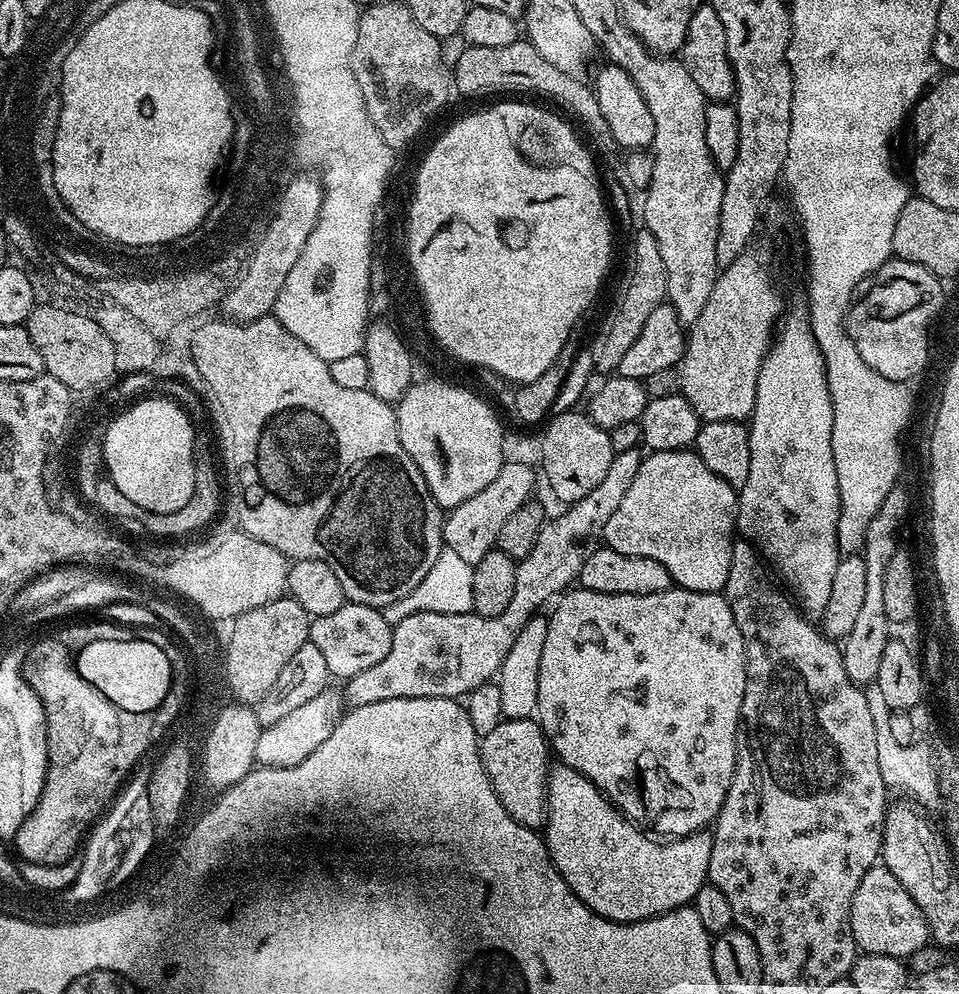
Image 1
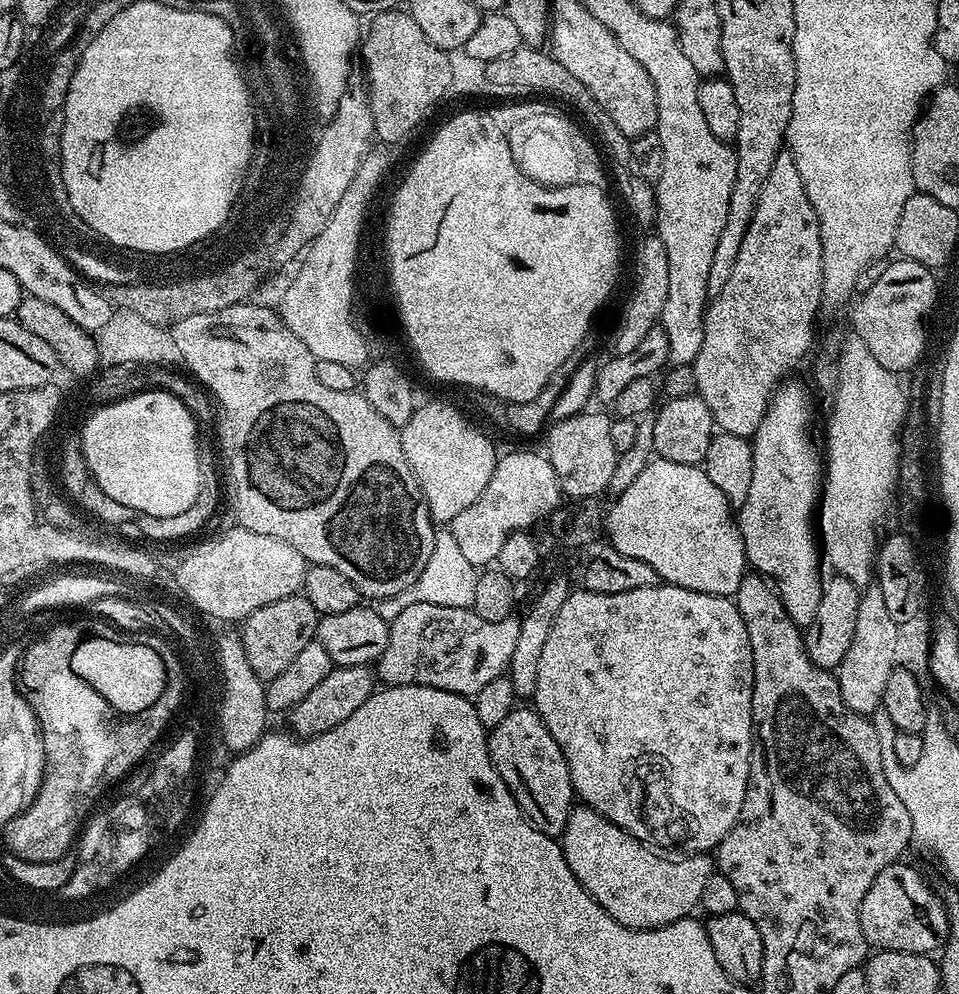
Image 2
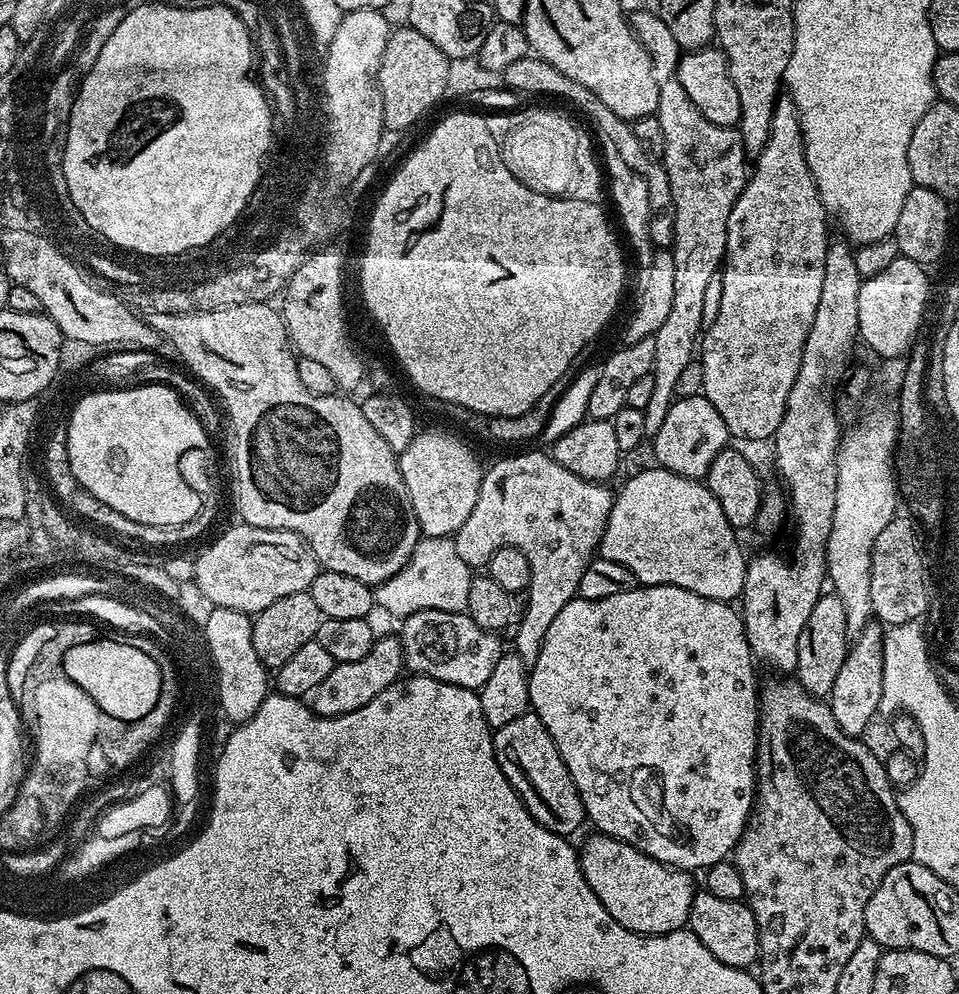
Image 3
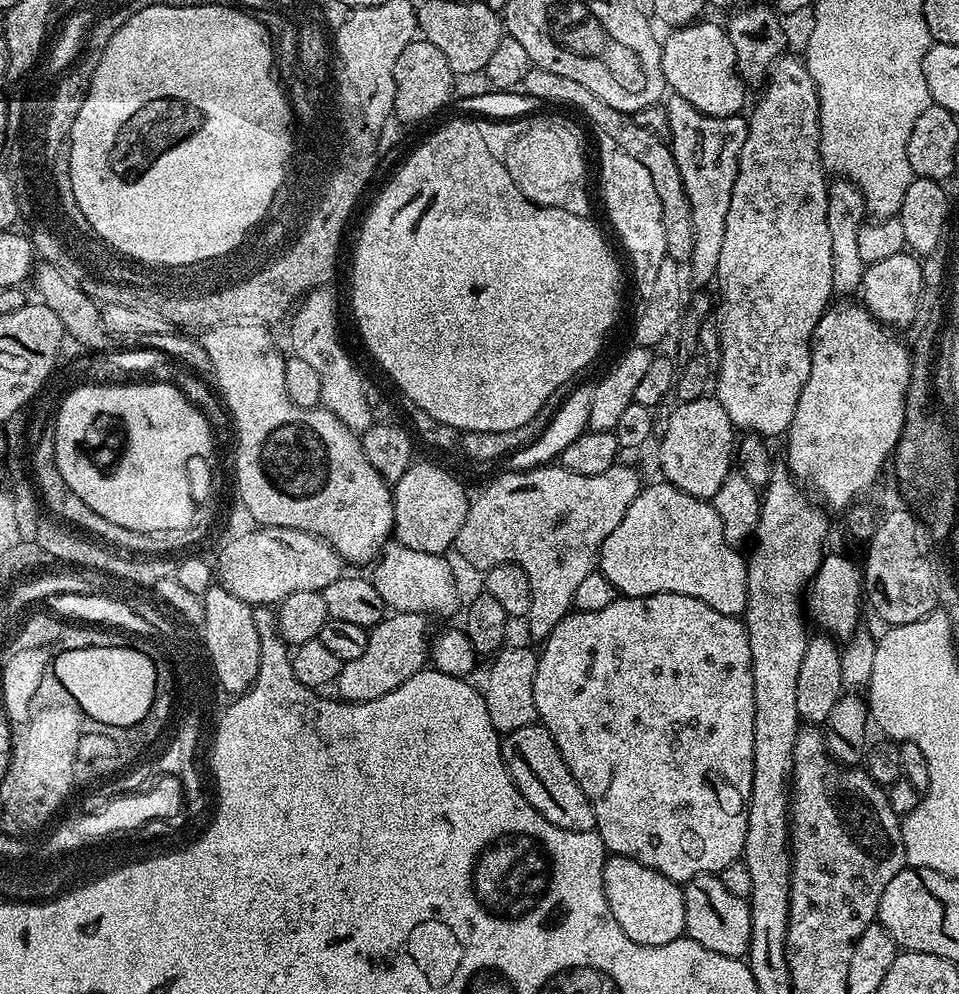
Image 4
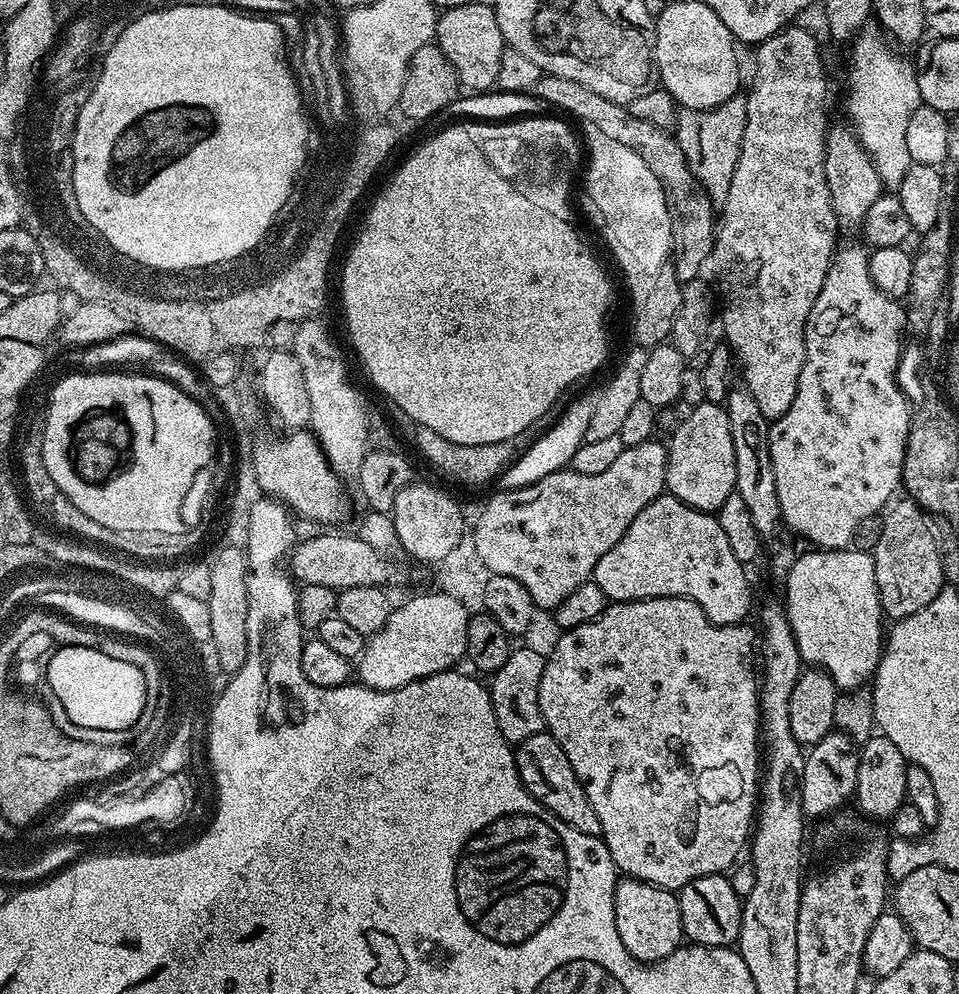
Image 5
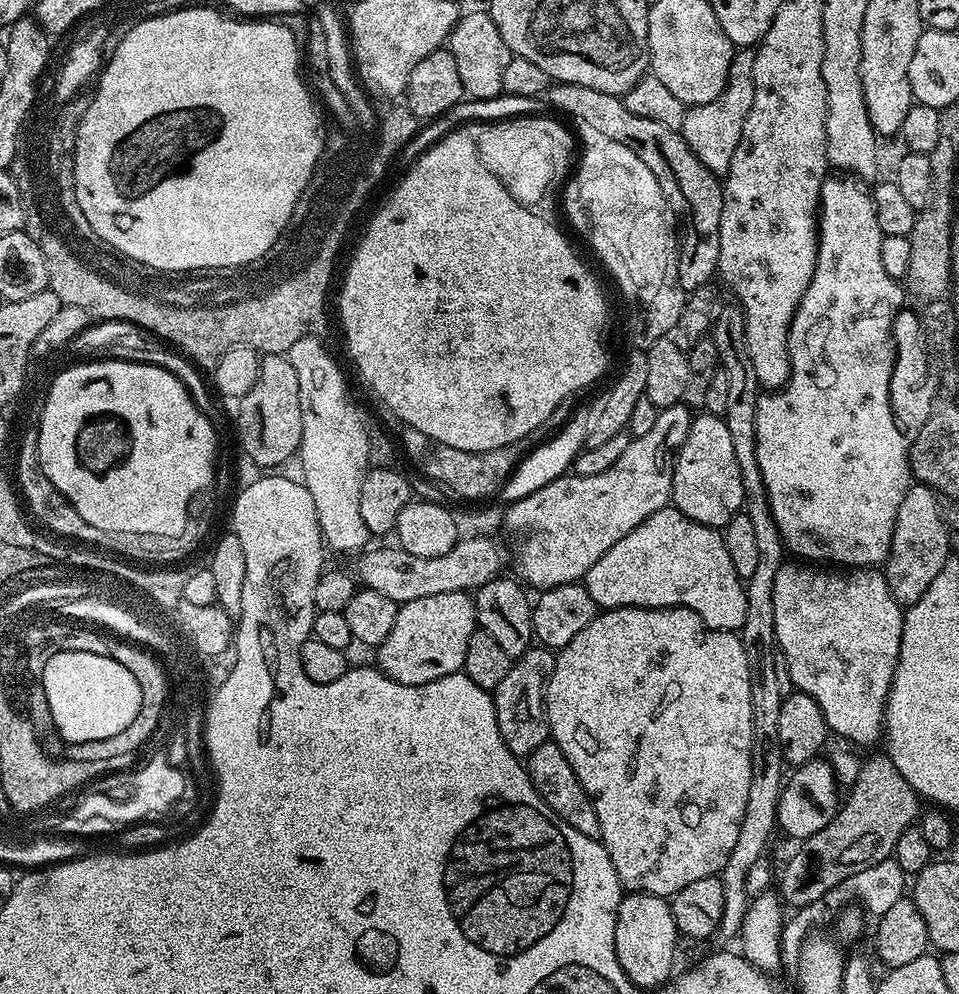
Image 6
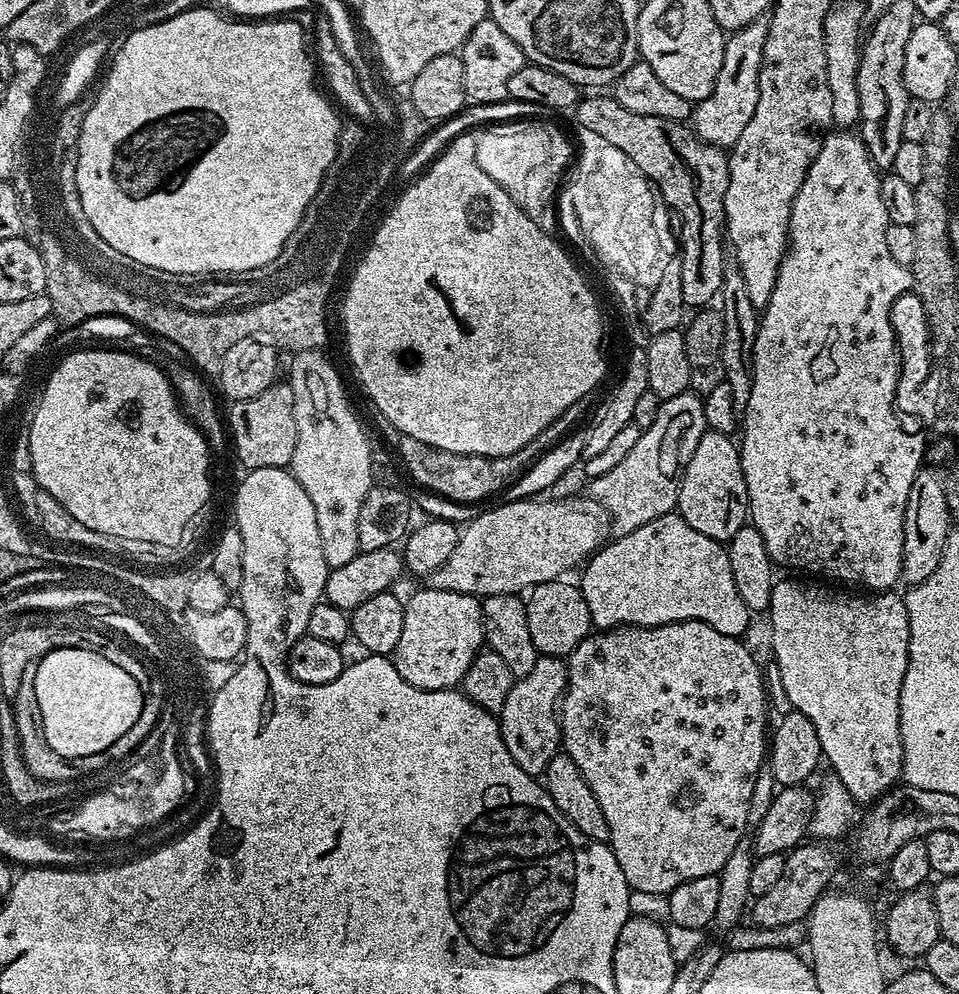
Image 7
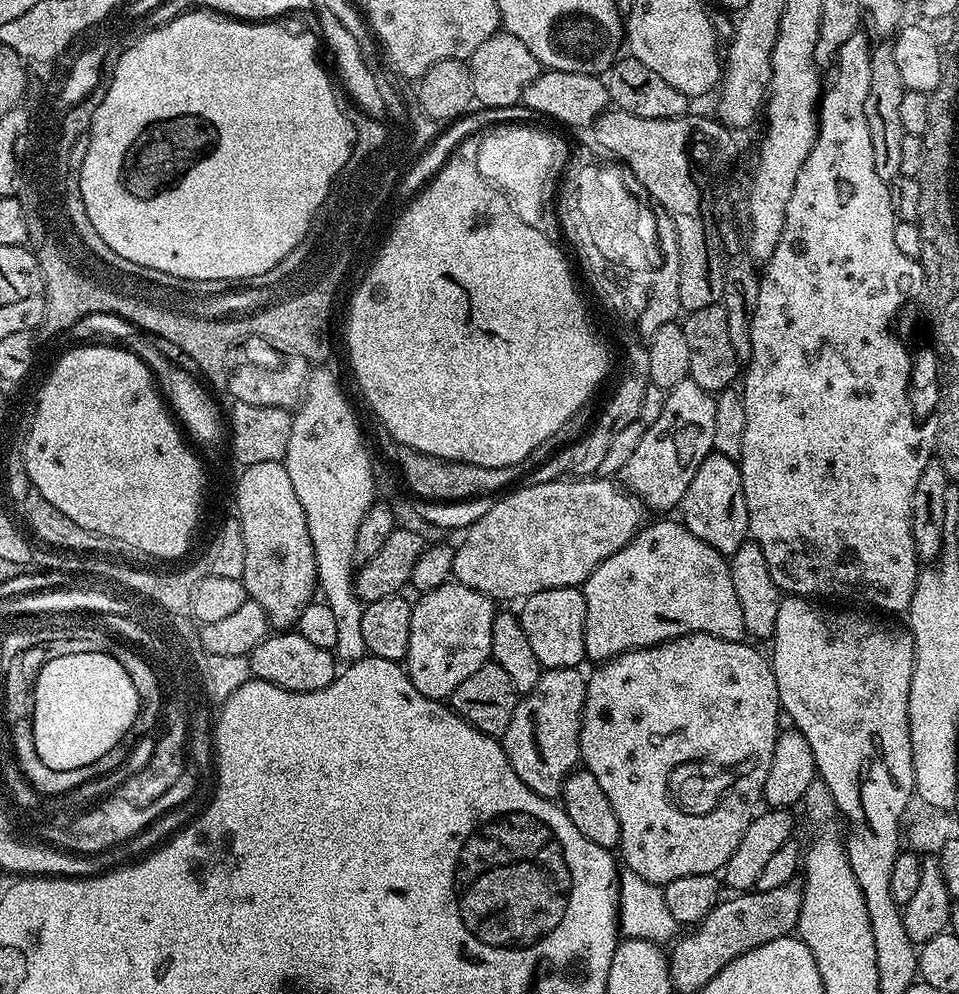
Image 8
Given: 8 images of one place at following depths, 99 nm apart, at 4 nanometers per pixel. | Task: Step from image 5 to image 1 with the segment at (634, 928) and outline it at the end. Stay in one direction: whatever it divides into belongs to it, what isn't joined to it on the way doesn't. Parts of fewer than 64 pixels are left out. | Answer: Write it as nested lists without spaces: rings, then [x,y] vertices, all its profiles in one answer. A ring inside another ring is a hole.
[[[557,763],[551,769],[548,775],[548,823],[542,829],[544,845],[566,886],[570,886],[572,893],[602,918],[619,924],[649,920],[651,916],[691,905],[692,899],[707,881],[712,849],[711,831],[692,832],[689,836],[668,838],[663,842],[651,840],[647,834],[643,827],[621,814],[600,793],[598,786],[590,782],[590,778],[578,774],[578,770],[569,764]]]

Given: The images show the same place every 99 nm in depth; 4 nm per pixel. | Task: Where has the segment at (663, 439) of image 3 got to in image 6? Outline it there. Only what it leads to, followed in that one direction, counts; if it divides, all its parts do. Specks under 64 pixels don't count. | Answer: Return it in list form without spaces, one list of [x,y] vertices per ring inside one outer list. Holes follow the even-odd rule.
[[[693,415],[690,430],[676,452],[672,467],[671,503],[679,512],[686,514],[686,518],[717,530],[723,530],[733,516],[745,507],[738,458],[734,454],[730,426],[724,416]]]

